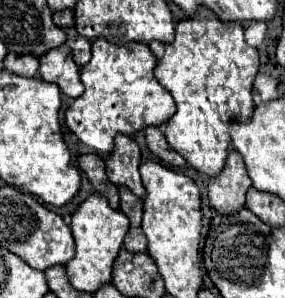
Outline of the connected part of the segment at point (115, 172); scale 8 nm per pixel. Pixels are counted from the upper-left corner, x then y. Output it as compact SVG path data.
M117 134L115 136L115 148L105 158L105 170L113 184L127 186L135 196L143 198L145 188L141 184L139 176L139 164L141 164L141 152L139 146L131 136Z

